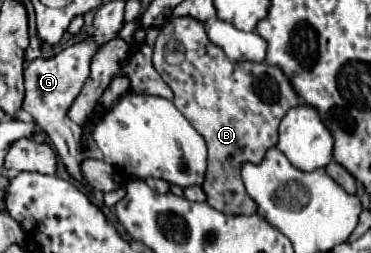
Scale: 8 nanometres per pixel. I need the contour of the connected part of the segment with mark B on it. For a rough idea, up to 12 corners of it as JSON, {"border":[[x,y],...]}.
{"border":[[192,17],[154,69],[206,139],[208,203],[254,215],[240,169],[300,103],[280,67],[230,63]]}

